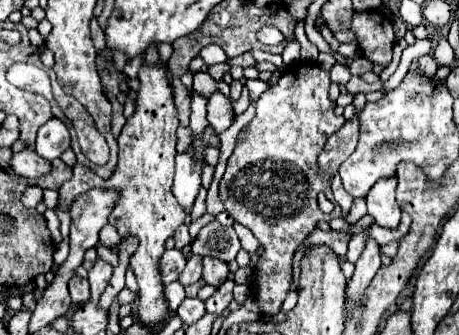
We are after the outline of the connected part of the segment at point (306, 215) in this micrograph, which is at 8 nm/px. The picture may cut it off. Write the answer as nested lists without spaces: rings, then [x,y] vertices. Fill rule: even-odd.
[[[297,62],[295,66],[297,68],[285,72],[275,86],[259,96],[257,114],[249,122],[249,136],[233,150],[219,184],[219,198],[227,212],[235,222],[249,228],[263,246],[263,254],[253,270],[259,286],[253,300],[265,316],[281,310],[281,304],[291,290],[291,258],[305,238],[317,230],[317,222],[347,218],[341,206],[333,200],[331,174],[321,172],[317,164],[323,144],[345,124],[345,118],[335,114],[329,100],[329,72],[317,62]],[[319,192],[325,192],[333,202],[331,214],[319,210]]]

